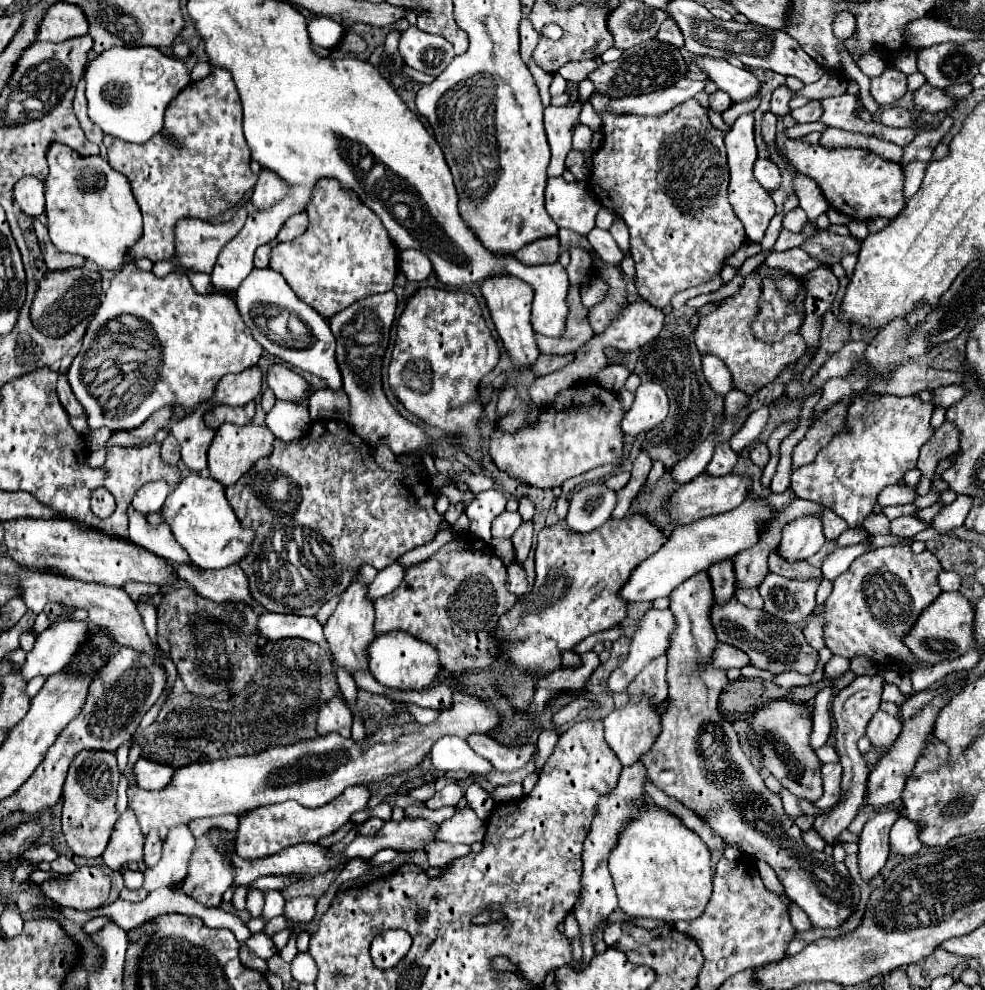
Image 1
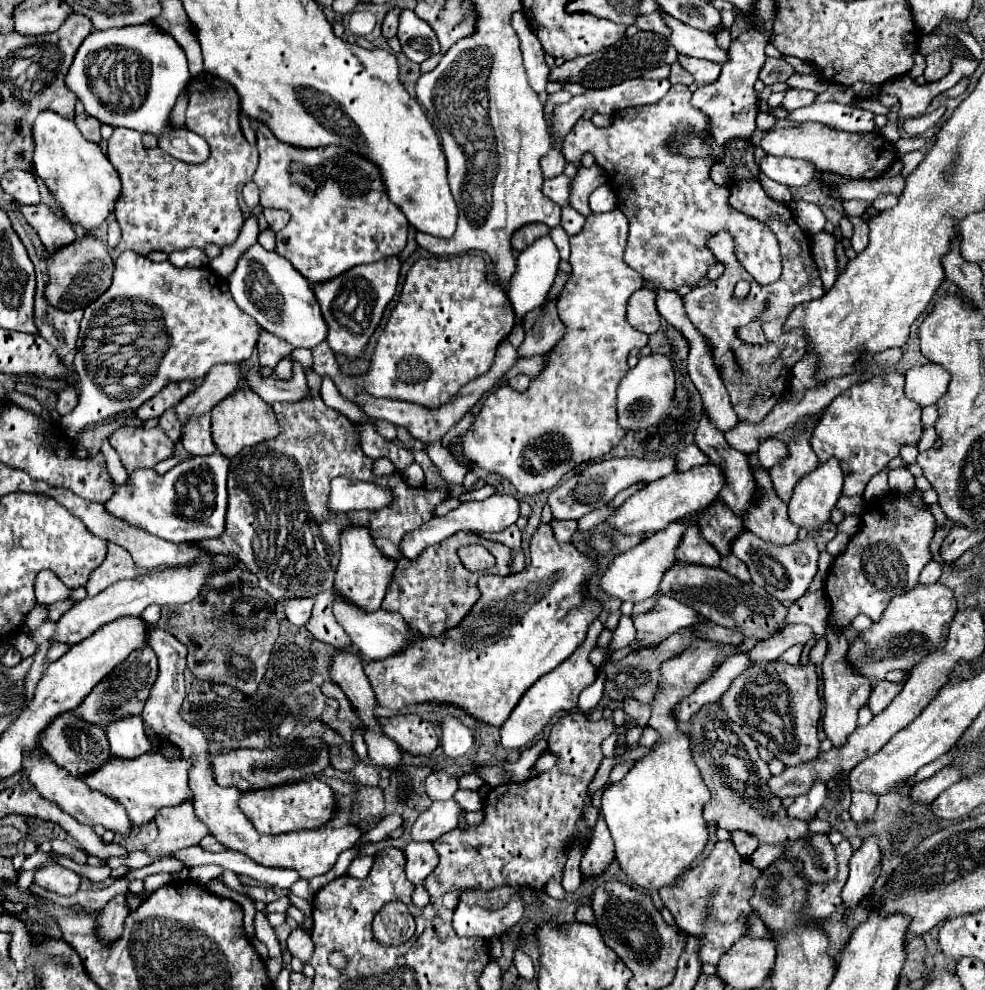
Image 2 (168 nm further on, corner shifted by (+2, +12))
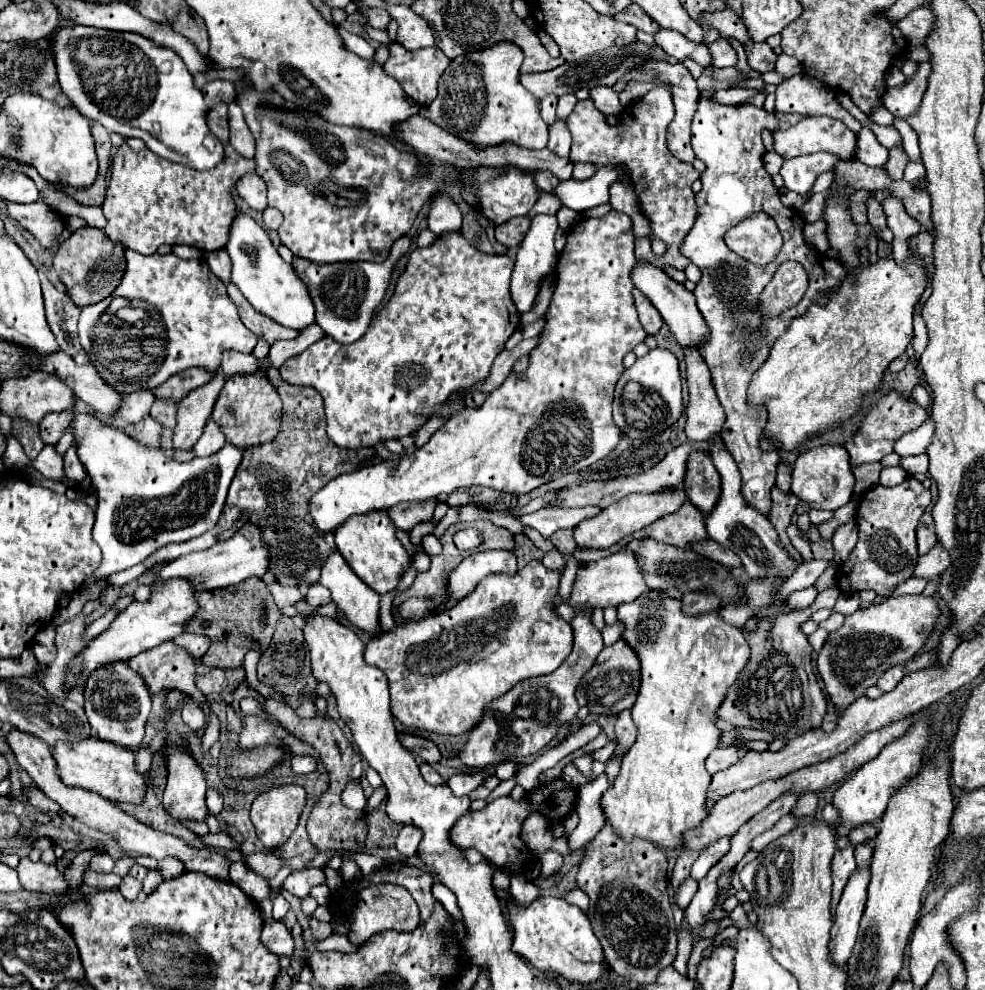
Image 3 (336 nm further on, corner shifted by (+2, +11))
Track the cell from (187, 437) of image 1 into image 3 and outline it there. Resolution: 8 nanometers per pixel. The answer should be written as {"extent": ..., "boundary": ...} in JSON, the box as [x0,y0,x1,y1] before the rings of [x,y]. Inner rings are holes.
{"extent":[192,419,226,457],"boundary":[[[212,419],[206,423],[202,437],[198,439],[198,443],[192,447],[192,451],[196,453],[196,457],[210,457],[216,451],[220,451],[226,443],[226,437],[222,435],[220,427],[216,427],[216,423],[212,423]]]}

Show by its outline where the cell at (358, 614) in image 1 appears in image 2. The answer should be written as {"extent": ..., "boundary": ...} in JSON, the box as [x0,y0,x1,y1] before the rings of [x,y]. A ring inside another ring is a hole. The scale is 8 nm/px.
{"extent":[334,526,396,612],"boundary":[[[350,526],[340,536],[340,564],[334,580],[334,592],[364,612],[376,612],[382,604],[394,568],[396,568],[394,560],[382,556],[366,528]]]}

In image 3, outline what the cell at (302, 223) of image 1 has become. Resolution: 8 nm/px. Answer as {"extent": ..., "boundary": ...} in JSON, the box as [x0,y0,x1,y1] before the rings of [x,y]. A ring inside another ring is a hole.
{"extent":[264,207,282,229],"boundary":[[[266,207],[264,209],[264,225],[268,229],[278,229],[282,223],[282,213],[278,209],[272,209],[272,207]]]}

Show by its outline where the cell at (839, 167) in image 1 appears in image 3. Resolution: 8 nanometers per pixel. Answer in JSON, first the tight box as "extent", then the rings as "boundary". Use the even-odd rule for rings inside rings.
{"extent":[774,117,856,161],"boundary":[[[804,117],[786,131],[774,131],[774,147],[784,159],[830,151],[846,161],[854,157],[856,135],[838,119]]]}

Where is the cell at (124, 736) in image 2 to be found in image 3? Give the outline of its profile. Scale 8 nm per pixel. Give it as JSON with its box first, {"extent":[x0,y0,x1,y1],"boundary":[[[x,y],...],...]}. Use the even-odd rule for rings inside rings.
{"extent":[84,663,150,747],"boundary":[[[112,663],[112,667],[102,667],[100,671],[94,671],[92,677],[88,677],[88,683],[84,687],[84,711],[88,715],[92,731],[110,743],[116,743],[120,747],[138,747],[140,741],[144,739],[144,725],[150,713],[150,691],[144,687],[144,679],[128,667],[128,663]]]}

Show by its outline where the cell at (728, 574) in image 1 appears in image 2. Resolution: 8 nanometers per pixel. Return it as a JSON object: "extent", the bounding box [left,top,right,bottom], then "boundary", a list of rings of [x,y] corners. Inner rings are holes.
{"extent":[700,500,742,556],"boundary":[[[718,500],[700,514],[700,532],[704,540],[716,548],[720,556],[728,556],[732,542],[742,532],[742,522],[730,508],[726,508]]]}

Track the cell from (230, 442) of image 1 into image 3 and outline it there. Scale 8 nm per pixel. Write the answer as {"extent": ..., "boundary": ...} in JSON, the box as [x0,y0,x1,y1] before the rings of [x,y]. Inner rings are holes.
{"extent":[212,359,282,449],"boundary":[[[260,359],[260,371],[256,375],[232,375],[226,379],[218,401],[212,411],[212,419],[220,425],[226,439],[240,447],[248,449],[252,445],[272,441],[280,431],[280,415],[282,415],[282,401],[276,387],[268,381],[266,369],[270,367],[270,359]]]}

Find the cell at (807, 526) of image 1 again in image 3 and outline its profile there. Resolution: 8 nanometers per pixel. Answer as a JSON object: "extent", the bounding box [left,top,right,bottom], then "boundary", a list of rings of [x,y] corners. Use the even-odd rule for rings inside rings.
{"extent":[792,445,854,511],"boundary":[[[822,445],[816,449],[808,449],[798,455],[792,467],[792,493],[808,503],[812,509],[830,509],[836,511],[844,507],[854,489],[854,475],[848,463],[848,451],[844,445]]]}

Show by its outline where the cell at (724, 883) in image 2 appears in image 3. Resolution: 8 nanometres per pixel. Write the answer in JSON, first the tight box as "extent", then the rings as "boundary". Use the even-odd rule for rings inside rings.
{"extent":[676,877,696,909],"boundary":[[[690,877],[690,879],[686,879],[686,881],[680,885],[680,889],[678,889],[678,893],[676,893],[676,903],[678,903],[678,907],[686,909],[688,903],[692,901],[694,893],[696,893],[696,881]]]}

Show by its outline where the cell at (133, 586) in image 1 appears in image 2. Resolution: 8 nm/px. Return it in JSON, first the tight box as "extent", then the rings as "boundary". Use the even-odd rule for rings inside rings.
{"extent":[86,542,138,596],"boundary":[[[110,542],[108,556],[96,570],[92,570],[90,580],[86,584],[86,592],[88,592],[88,596],[96,596],[98,592],[108,588],[110,584],[124,580],[124,578],[134,578],[136,574],[138,574],[136,566],[134,566],[128,550]]]}

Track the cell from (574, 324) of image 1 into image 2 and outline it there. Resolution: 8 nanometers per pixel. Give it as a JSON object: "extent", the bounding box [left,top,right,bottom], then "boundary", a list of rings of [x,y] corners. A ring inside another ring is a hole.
{"extent":[518,300,566,358],"boundary":[[[550,300],[544,308],[528,312],[522,320],[522,326],[526,330],[526,340],[520,346],[518,354],[524,358],[546,354],[566,334],[566,326],[556,312],[556,300]]]}

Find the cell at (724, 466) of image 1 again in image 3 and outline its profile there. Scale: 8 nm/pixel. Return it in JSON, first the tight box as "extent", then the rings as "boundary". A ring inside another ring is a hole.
{"extent":[630,263,708,347],"boundary":[[[636,263],[636,267],[630,273],[630,279],[634,283],[636,289],[640,289],[650,301],[652,305],[660,311],[662,319],[666,321],[666,325],[670,327],[670,331],[674,333],[674,337],[678,339],[680,345],[692,345],[692,347],[700,347],[702,339],[708,335],[708,327],[704,325],[704,319],[700,315],[700,311],[696,309],[696,301],[694,295],[682,285],[676,283],[672,277],[668,277],[662,269],[652,267],[650,263]]]}

